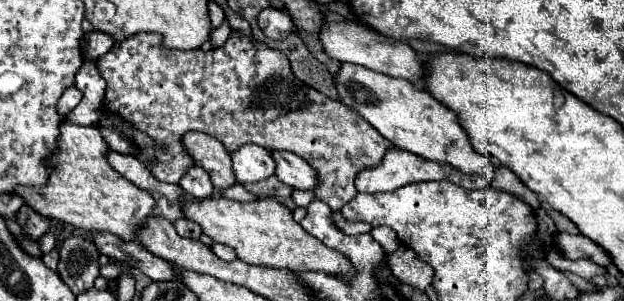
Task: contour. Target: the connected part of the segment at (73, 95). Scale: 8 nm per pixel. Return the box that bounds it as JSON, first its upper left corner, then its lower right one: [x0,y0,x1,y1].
[57,87,83,117]

